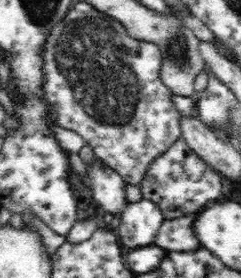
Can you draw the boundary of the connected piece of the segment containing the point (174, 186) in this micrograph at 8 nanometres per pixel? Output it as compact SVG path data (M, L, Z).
M184 137L172 143L160 156L156 157L147 168L144 178L139 184L144 198L152 199L163 211L164 219L172 220L185 216L192 216L206 203L213 199L222 198L222 175L213 169L198 153L188 147Z

